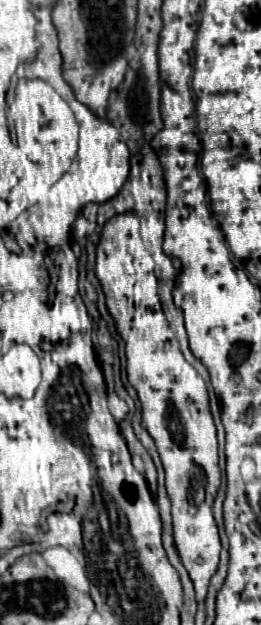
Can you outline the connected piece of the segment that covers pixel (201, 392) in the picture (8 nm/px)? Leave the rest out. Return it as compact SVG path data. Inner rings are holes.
M122 213L122 215L116 215L112 217L104 229L102 229L102 237L100 237L100 243L98 243L98 249L96 249L96 275L102 283L102 289L106 293L106 305L108 305L108 311L112 313L112 317L116 319L116 327L118 327L118 333L120 337L126 341L126 365L128 365L128 381L132 383L132 387L138 391L138 399L142 403L142 425L148 429L148 433L154 437L156 441L156 447L158 447L158 453L160 453L160 459L162 459L162 465L164 465L164 471L166 471L166 489L168 489L168 497L172 501L172 527L174 527L174 547L182 559L182 565L186 567L192 583L210 583L212 575L218 571L218 561L220 561L220 551L222 551L222 543L220 543L220 535L218 535L218 525L214 521L214 515L212 515L212 503L214 503L214 497L218 493L218 487L220 487L220 467L218 467L218 441L216 441L216 427L214 427L214 419L212 419L212 413L210 413L209 394L206 381L200 376L186 359L178 347L178 339L174 337L174 333L170 331L168 327L168 321L162 313L162 307L160 307L160 299L158 299L158 281L156 281L156 275L154 275L154 259L152 255L146 251L144 247L144 241L140 237L140 219L136 213Z

